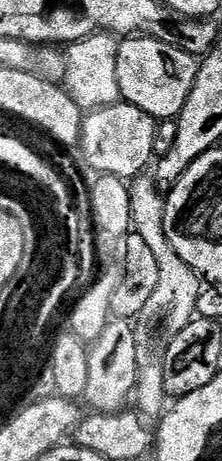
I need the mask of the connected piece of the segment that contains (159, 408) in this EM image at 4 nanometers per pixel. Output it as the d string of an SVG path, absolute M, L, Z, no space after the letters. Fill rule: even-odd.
M145 172L139 178L131 179L132 229L135 234L142 236L142 240L146 240L146 245L152 249L154 257L158 259L158 288L154 288L154 296L150 296L150 300L146 300L146 308L138 315L139 321L134 326L136 351L138 352L138 376L134 391L134 406L136 402L137 407L135 406L135 409L148 420L163 418L170 402L166 393L164 358L159 349L156 351L155 346L156 326L160 326L164 322L168 332L172 334L182 332L182 328L186 328L186 324L190 324L192 319L197 317L196 305L202 289L200 275L193 272L190 264L186 264L186 260L182 260L182 256L178 256L178 252L174 252L174 248L166 236L164 199L165 195L151 173Z

